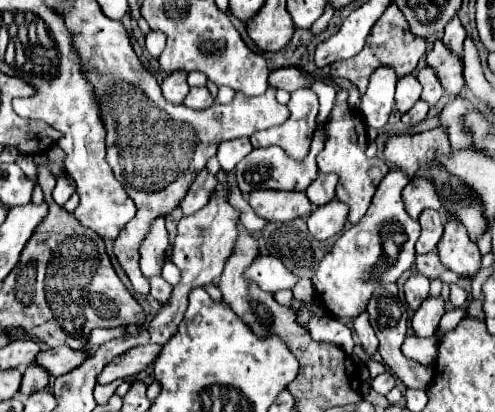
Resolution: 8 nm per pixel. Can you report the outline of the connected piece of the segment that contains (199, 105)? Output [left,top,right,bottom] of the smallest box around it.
[184,88,214,110]

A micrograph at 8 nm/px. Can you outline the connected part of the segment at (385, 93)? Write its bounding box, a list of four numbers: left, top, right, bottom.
[358,68,396,130]

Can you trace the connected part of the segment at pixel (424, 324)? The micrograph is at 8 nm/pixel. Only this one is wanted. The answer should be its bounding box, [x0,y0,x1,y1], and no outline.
[412,298,446,338]

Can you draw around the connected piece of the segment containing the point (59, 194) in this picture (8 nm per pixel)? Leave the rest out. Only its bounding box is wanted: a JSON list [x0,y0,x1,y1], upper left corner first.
[52,174,74,206]

